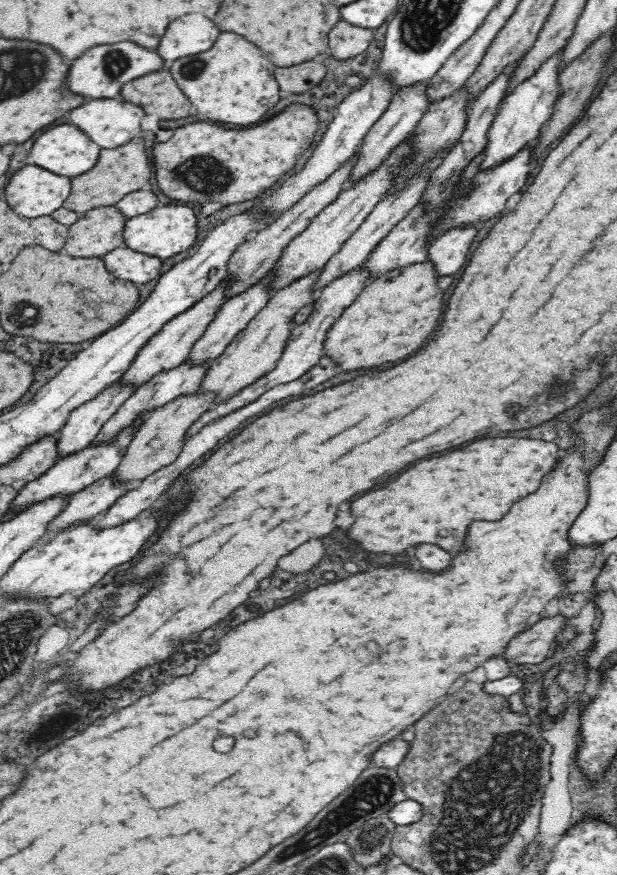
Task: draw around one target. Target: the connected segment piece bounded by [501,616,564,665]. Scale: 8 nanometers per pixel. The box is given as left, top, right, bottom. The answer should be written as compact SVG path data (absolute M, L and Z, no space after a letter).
M564 618L542 619L526 632L516 634L504 648L501 657L516 664L540 664L545 662L556 642L556 632L564 626Z

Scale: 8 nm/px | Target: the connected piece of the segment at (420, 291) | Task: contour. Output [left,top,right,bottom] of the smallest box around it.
[324,260,444,370]

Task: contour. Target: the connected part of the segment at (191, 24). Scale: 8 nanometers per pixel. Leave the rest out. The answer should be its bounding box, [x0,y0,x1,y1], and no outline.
[158,14,220,62]

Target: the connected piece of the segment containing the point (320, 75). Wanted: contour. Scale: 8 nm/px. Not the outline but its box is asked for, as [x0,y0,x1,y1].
[276,62,326,94]

